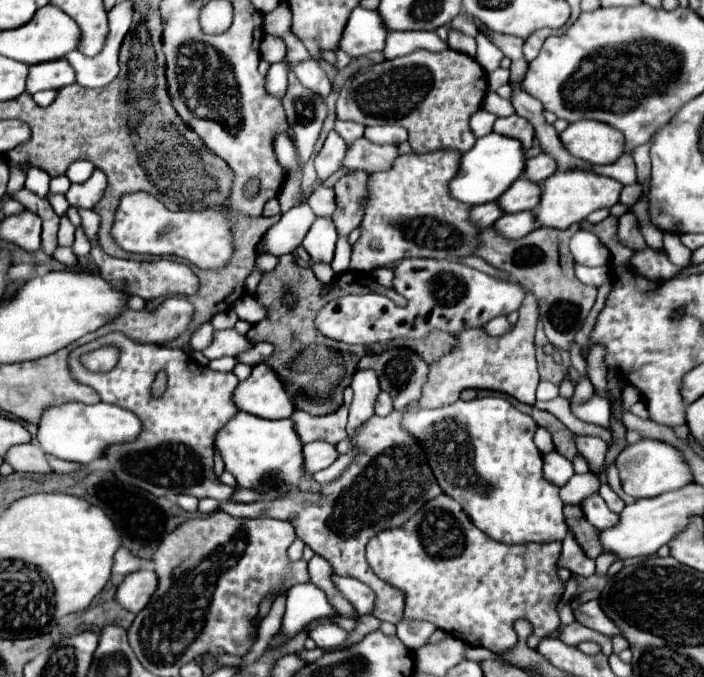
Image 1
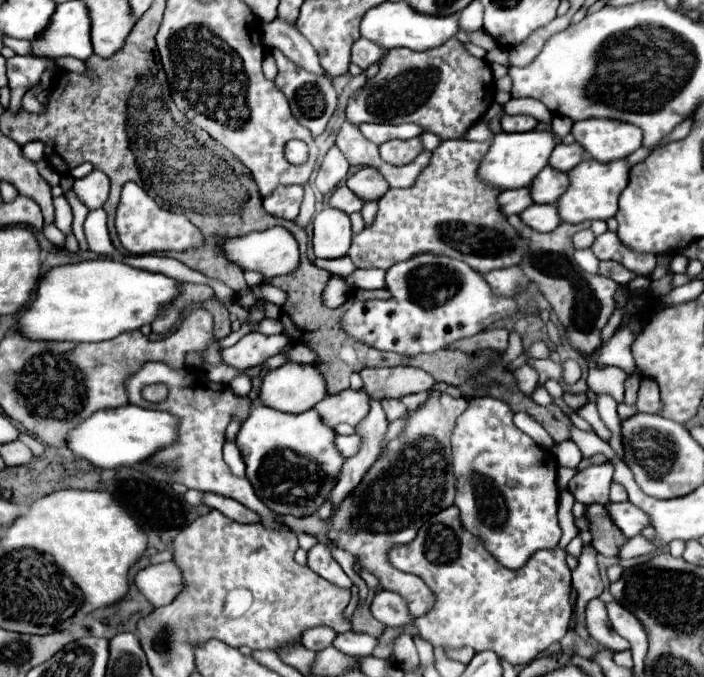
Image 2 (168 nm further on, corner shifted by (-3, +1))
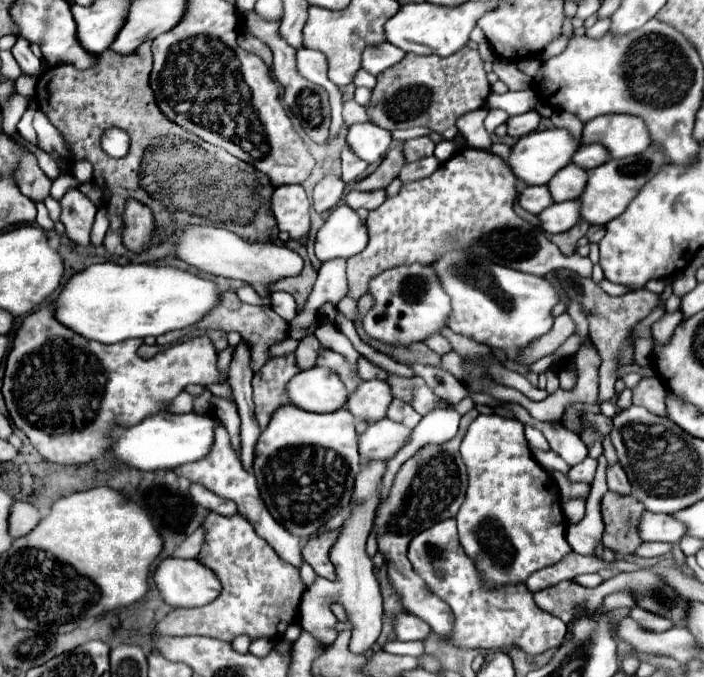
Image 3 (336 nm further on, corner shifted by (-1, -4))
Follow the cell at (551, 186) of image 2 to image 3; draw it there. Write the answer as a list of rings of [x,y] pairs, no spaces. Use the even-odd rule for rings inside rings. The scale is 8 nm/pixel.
[[[570,163],[568,167],[564,167],[562,171],[558,171],[552,181],[548,183],[554,201],[570,201],[570,199],[578,199],[586,187],[586,179],[588,179],[588,171]]]

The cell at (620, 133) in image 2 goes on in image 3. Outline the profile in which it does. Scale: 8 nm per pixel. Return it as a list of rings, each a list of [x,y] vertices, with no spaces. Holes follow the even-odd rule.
[[[600,115],[584,125],[582,141],[602,143],[612,159],[642,153],[650,145],[650,131],[636,115]]]

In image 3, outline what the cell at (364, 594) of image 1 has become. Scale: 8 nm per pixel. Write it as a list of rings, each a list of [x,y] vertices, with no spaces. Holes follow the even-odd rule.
[[[400,613],[396,617],[394,627],[396,627],[396,635],[400,641],[418,641],[430,633],[430,627],[422,619],[418,619],[416,615],[410,615],[410,613]]]

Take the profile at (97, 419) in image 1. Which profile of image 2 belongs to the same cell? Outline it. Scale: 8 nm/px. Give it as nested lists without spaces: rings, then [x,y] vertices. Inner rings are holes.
[[[126,404],[112,410],[98,410],[86,418],[76,430],[68,432],[66,446],[72,454],[88,460],[96,468],[120,468],[146,460],[156,450],[172,444],[176,440],[176,428],[178,420],[166,412]]]

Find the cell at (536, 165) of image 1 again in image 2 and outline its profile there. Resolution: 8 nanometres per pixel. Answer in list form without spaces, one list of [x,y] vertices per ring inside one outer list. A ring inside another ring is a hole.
[[[558,144],[554,150],[552,150],[552,154],[550,154],[550,158],[548,158],[548,164],[552,166],[552,168],[556,168],[556,170],[560,170],[560,172],[570,172],[580,160],[582,160],[582,154],[584,154],[584,148],[580,146],[580,144],[570,144],[570,146],[566,146],[566,144]]]

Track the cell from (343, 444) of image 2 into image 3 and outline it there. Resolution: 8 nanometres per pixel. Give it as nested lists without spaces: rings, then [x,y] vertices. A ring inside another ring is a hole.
[[[384,417],[382,421],[372,423],[364,435],[360,435],[360,457],[364,461],[390,461],[410,441],[410,437],[412,429]]]

